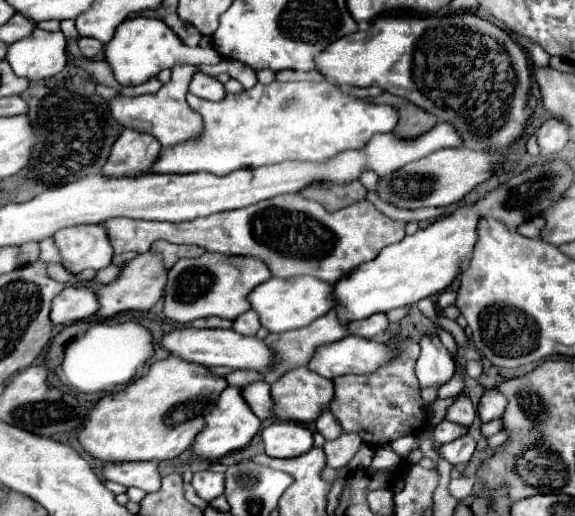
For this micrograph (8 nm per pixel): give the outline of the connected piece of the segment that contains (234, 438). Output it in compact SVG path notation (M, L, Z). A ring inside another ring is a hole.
M228 386L220 398L214 402L212 410L208 414L204 414L204 430L200 430L200 434L196 436L194 444L192 444L192 452L202 458L202 460L220 460L222 456L234 452L234 450L242 450L246 448L254 434L260 430L260 418L254 416L254 412L248 408L248 404L244 402L242 394L240 394L240 388L232 388Z

